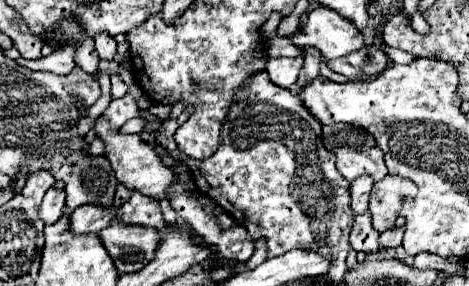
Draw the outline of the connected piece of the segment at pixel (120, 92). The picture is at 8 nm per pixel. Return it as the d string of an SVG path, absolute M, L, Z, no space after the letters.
M117 74L110 76L111 96L113 99L121 98L127 94L128 86L121 80Z

